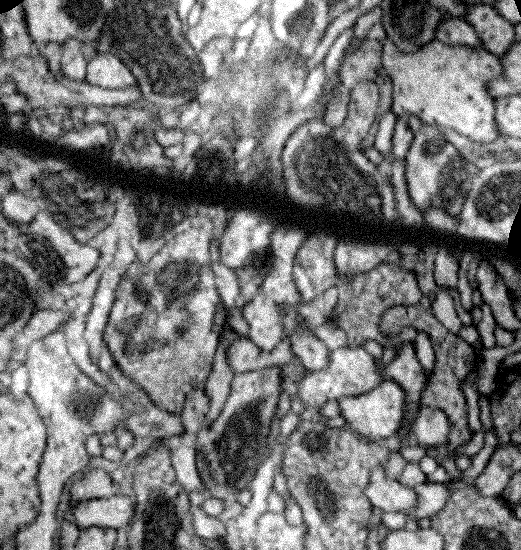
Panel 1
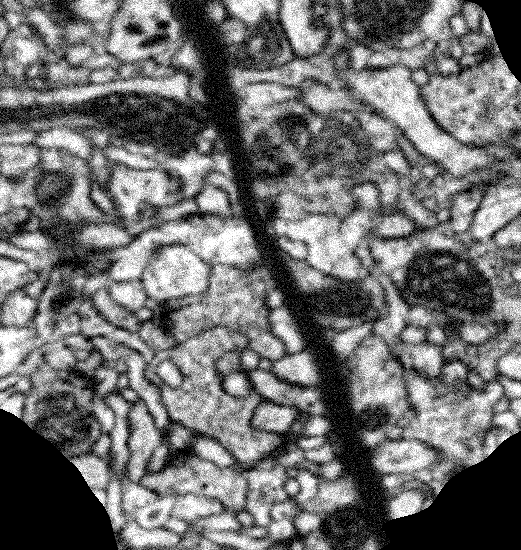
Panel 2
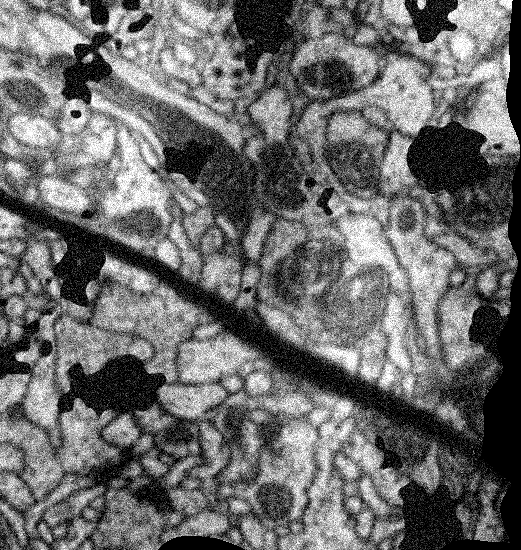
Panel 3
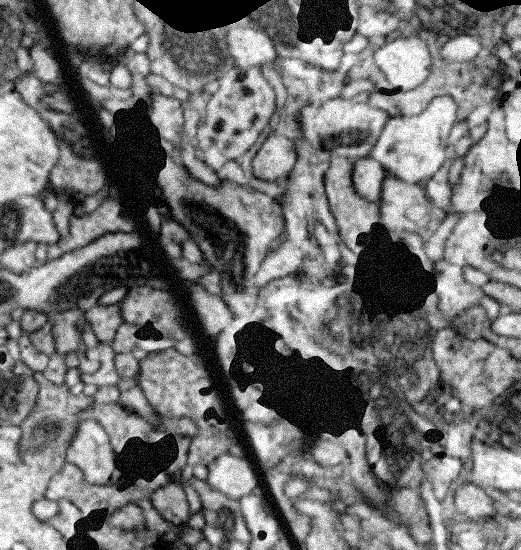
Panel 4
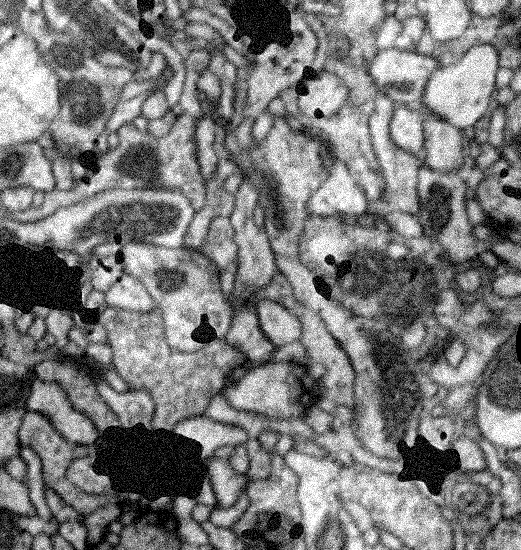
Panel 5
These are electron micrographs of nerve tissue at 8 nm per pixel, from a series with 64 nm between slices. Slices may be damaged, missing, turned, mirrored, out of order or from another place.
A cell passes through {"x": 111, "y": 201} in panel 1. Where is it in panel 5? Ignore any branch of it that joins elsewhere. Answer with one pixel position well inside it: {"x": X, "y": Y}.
{"x": 401, "y": 170}

